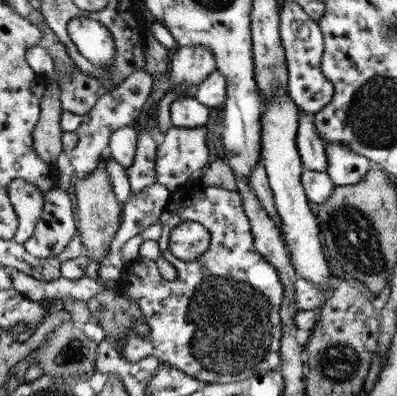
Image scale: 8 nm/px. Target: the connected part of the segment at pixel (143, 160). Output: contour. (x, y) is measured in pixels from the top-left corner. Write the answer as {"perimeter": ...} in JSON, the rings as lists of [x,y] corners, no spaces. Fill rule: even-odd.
{"perimeter":[[[146,131],[138,133],[138,150],[135,151],[133,166],[127,168],[131,192],[139,194],[156,183],[155,159],[157,151],[155,139]]]}

